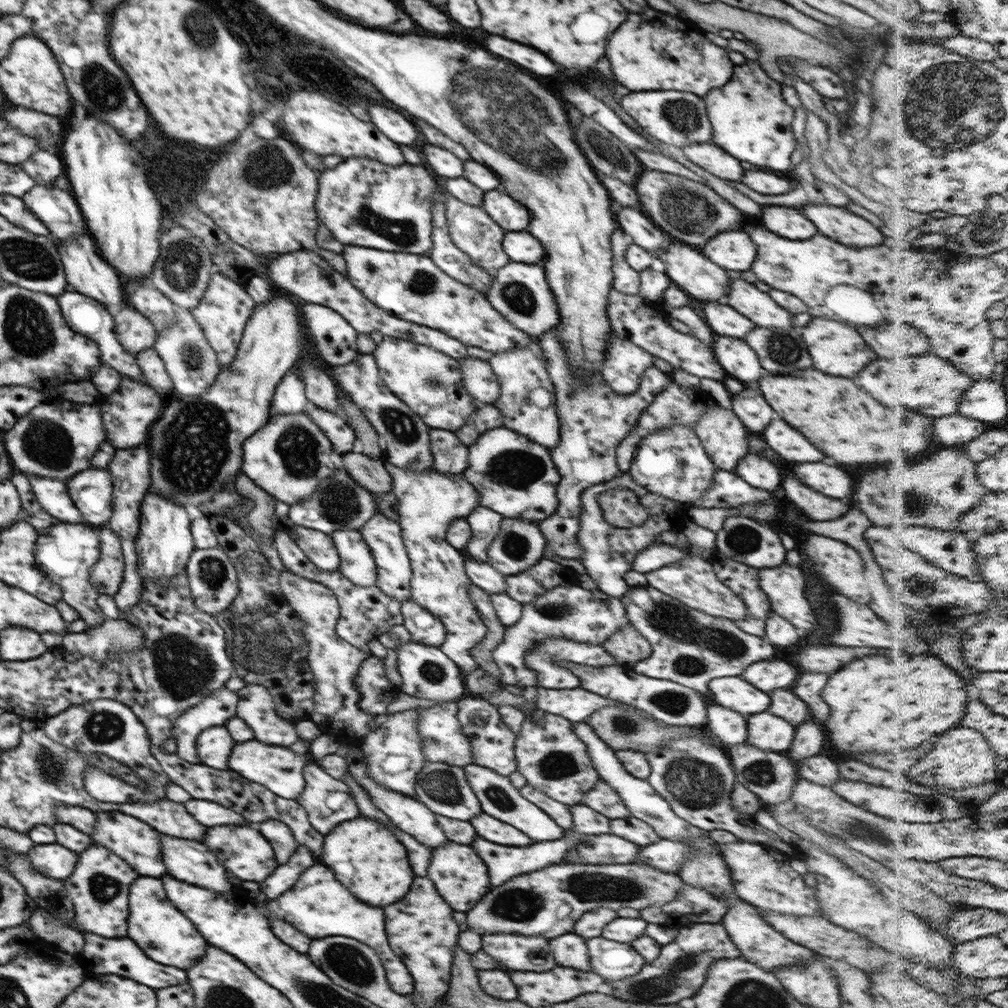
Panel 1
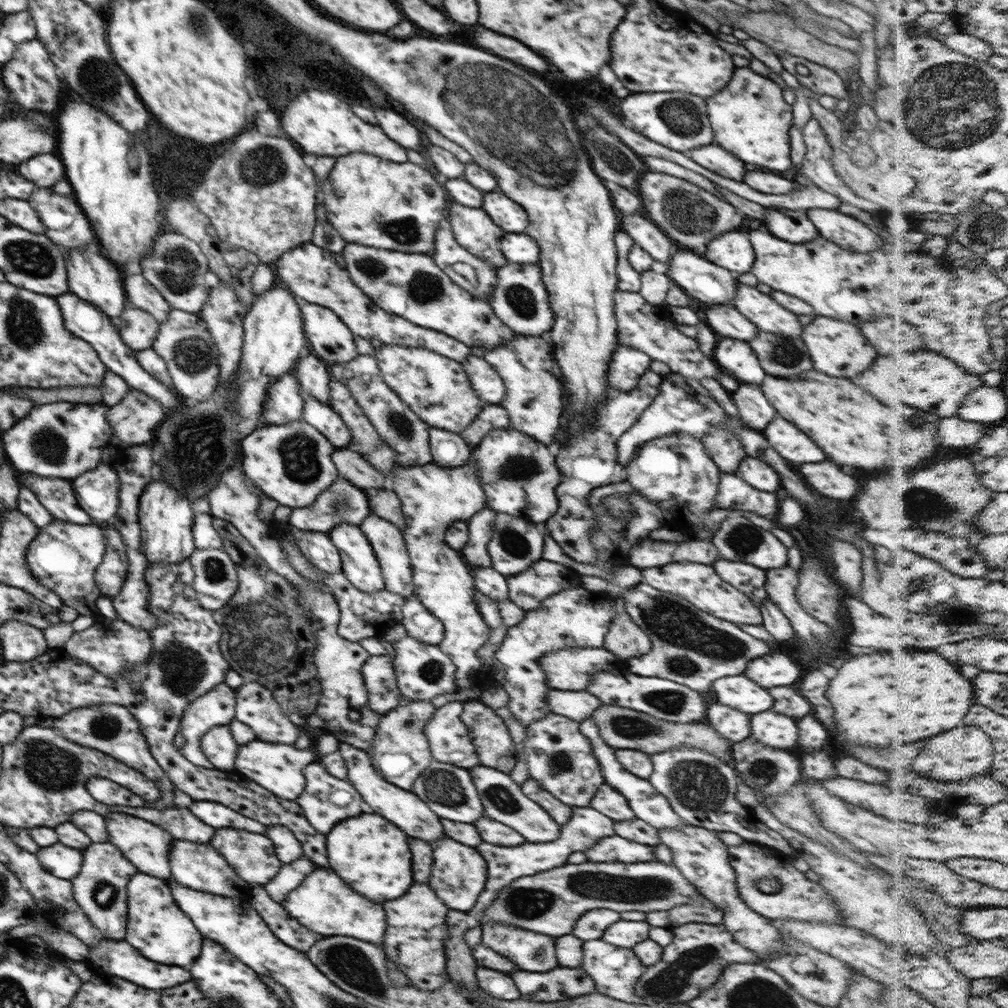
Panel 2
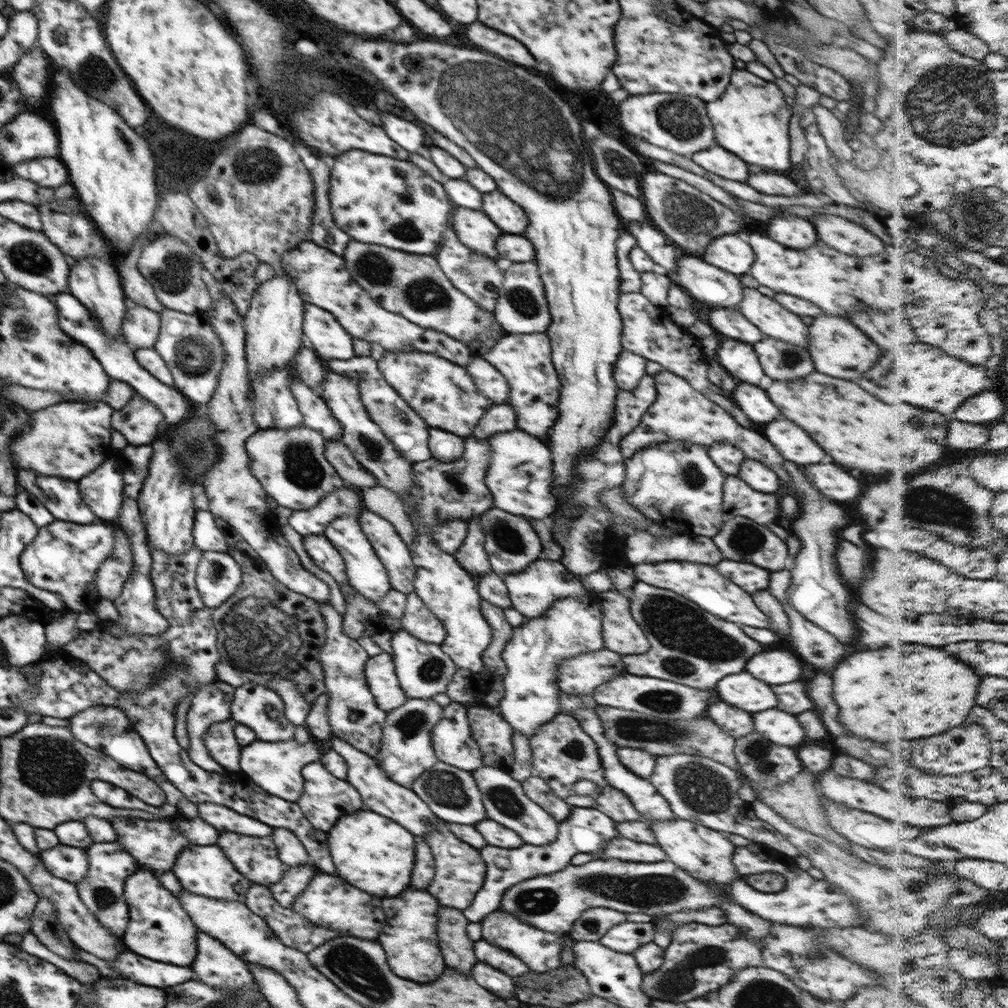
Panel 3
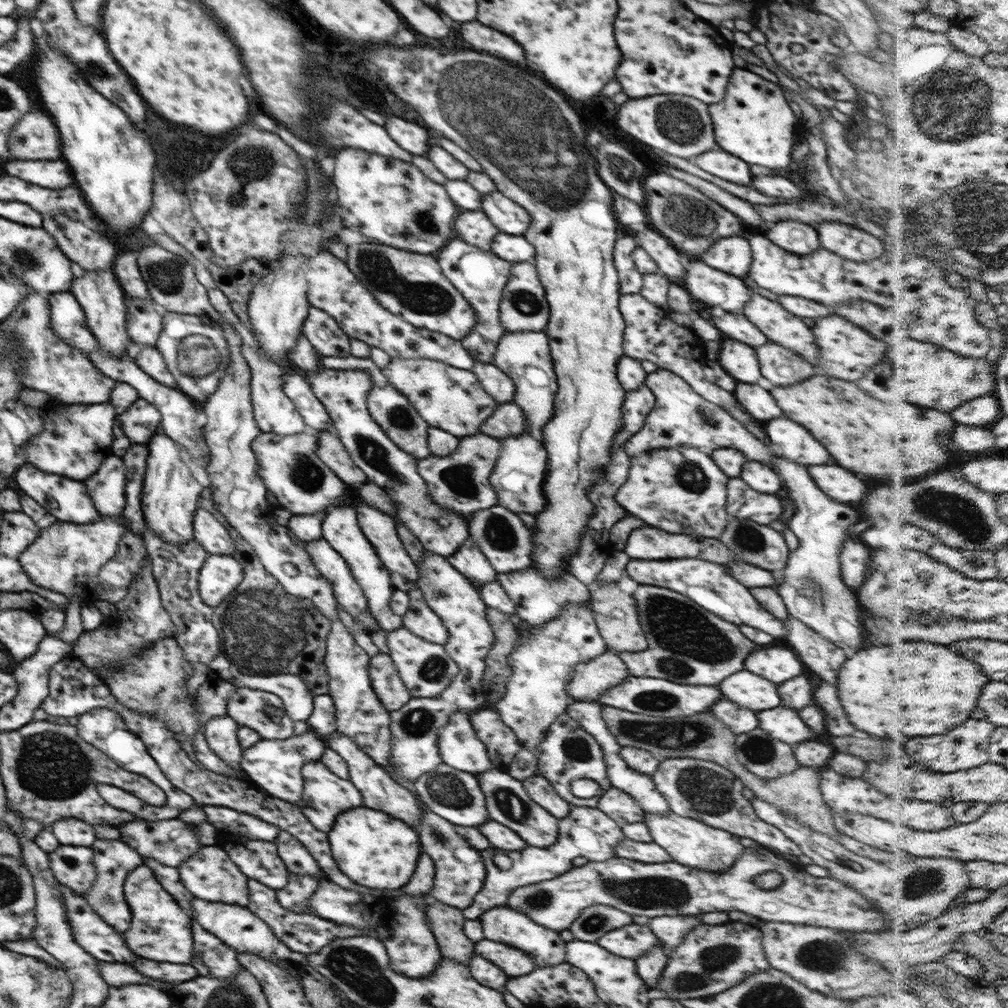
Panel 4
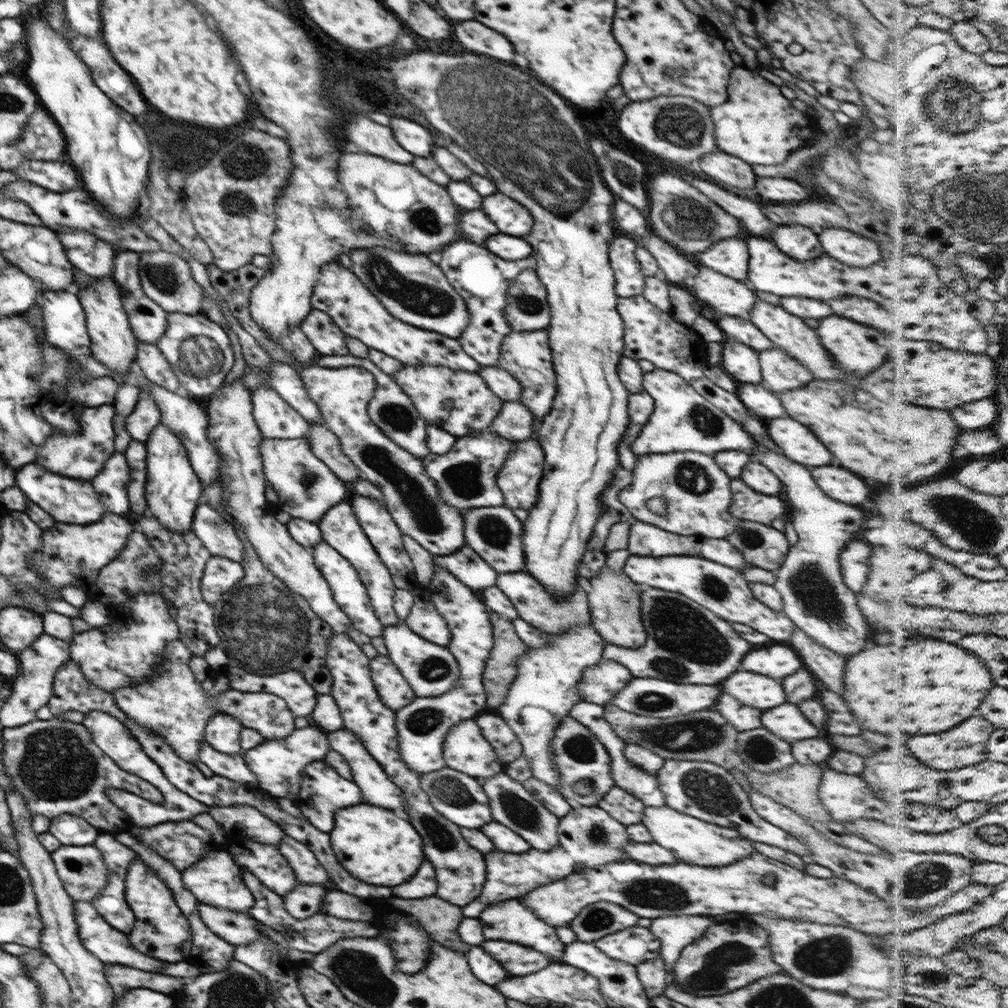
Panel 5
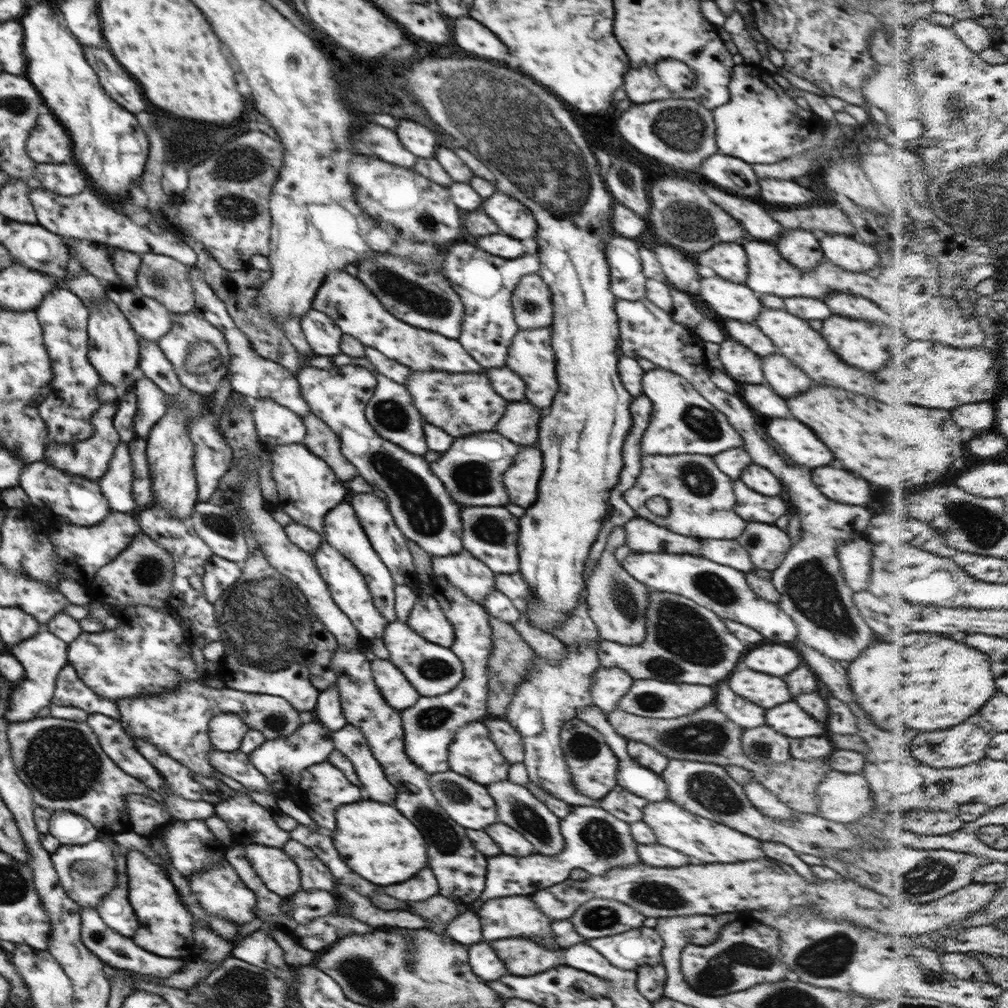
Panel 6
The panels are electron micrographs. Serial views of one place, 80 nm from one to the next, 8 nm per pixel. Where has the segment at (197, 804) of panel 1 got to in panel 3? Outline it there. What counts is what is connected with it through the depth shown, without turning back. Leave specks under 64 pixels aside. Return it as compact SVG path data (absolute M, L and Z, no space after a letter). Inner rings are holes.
M198 804L198 816L202 820L206 820L210 826L214 826L216 830L232 830L238 834L246 834L246 836L258 836L258 838L268 838L272 836L274 828L264 825L264 823L242 816L226 806L216 806L216 804Z

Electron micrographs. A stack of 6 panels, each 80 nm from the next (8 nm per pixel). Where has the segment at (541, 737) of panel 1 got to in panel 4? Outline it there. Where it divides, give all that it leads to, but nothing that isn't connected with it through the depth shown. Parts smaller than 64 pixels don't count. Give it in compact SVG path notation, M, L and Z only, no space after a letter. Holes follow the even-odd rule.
M562 713L549 727L547 735L539 746L537 768L550 781L554 790L571 806L596 807L600 793L611 787L603 750L596 739L588 734L581 724L567 713ZM580 778L590 778L599 784L600 793L591 798L579 798L570 791L570 784Z

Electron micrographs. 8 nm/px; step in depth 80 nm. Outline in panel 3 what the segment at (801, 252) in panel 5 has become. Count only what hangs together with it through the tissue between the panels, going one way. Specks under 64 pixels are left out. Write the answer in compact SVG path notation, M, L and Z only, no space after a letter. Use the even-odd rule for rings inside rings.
M780 214L772 218L768 224L768 236L788 248L798 250L804 250L816 242L814 226L808 220L792 214Z

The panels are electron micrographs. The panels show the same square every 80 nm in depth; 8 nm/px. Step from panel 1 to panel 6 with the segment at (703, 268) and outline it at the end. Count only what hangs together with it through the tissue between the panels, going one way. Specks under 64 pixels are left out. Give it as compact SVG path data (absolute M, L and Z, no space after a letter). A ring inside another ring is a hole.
M718 275L709 278L700 277L699 281L700 298L708 302L712 310L716 310L720 316L744 323L755 323L756 312L762 306L748 286L734 284Z

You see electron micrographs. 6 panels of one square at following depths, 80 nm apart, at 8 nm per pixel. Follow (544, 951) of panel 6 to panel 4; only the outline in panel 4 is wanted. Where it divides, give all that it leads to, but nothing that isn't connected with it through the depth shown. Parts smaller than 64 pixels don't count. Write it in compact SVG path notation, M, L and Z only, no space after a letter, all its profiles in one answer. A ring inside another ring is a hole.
M484 939L475 946L475 952L484 956L486 960L494 962L496 966L500 966L508 976L524 976L534 970L534 962L516 948L510 948L506 944L498 944L489 939Z

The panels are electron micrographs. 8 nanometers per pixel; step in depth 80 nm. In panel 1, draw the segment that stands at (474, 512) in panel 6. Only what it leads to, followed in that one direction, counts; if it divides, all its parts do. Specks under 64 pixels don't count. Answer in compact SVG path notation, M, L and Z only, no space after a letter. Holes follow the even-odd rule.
M504 518L492 546L488 546L487 563L505 577L534 566L543 557L546 539L536 522Z

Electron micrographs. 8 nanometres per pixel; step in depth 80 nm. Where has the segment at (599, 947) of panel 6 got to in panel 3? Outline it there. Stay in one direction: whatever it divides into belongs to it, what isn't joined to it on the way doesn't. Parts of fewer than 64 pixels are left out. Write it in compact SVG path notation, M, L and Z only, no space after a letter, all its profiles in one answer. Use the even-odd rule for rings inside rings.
M621 922L612 926L599 942L610 950L634 954L640 946L654 942L655 930L652 922Z

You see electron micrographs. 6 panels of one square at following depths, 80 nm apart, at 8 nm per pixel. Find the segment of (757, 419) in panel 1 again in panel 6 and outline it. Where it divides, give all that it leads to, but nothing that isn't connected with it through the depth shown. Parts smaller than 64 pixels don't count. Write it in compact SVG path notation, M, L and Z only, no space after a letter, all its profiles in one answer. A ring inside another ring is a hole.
M746 384L740 386L740 398L756 412L768 418L790 418L786 400L780 398L772 388L762 384Z

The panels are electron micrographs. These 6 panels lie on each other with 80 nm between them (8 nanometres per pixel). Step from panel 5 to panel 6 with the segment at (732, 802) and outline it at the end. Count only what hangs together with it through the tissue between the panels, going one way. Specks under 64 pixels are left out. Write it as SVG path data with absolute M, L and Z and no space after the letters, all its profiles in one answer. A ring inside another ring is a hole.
M669 759L661 777L667 786L668 796L676 805L684 810L706 818L712 822L732 826L748 837L756 838L762 843L776 842L784 844L795 853L812 854L824 858L835 850L851 850L860 848L862 842L848 830L848 824L830 822L814 814L796 814L794 821L776 821L760 813L750 803L743 786L736 783L723 766L707 762Z

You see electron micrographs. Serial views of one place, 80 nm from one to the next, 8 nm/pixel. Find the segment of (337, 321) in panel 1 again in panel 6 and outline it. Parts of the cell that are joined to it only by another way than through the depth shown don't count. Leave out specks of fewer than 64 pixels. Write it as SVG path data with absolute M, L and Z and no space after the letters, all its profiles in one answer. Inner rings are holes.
M310 309L300 320L301 330L313 357L340 355L343 333L327 314Z

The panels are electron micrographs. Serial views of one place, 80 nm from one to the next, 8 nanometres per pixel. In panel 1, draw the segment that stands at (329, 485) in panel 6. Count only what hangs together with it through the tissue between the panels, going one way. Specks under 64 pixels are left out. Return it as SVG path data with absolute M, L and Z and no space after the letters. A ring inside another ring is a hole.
M304 412L269 415L269 421L244 442L242 470L250 480L276 500L293 505L306 500L320 479L336 472L330 461L332 443Z

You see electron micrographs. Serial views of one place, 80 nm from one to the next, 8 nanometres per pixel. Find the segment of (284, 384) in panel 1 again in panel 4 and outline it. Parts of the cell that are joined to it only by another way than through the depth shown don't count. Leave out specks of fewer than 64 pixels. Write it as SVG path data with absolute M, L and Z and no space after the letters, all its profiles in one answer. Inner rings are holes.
M158 233L153 235L156 243L161 245L164 249L181 255L187 262L194 265L195 275L200 284L206 287L207 295L209 296L212 306L225 318L225 322L234 326L234 330L240 334L242 338L242 356L248 364L251 373L251 404L253 407L253 417L257 425L261 428L262 433L273 432L281 435L291 435L302 432L304 430L303 416L296 410L292 400L282 392L283 373L282 366L278 362L270 361L260 354L258 341L254 337L251 326L244 324L239 316L232 310L228 297L216 288L210 271L193 255L184 248L180 243L174 241L166 233Z

